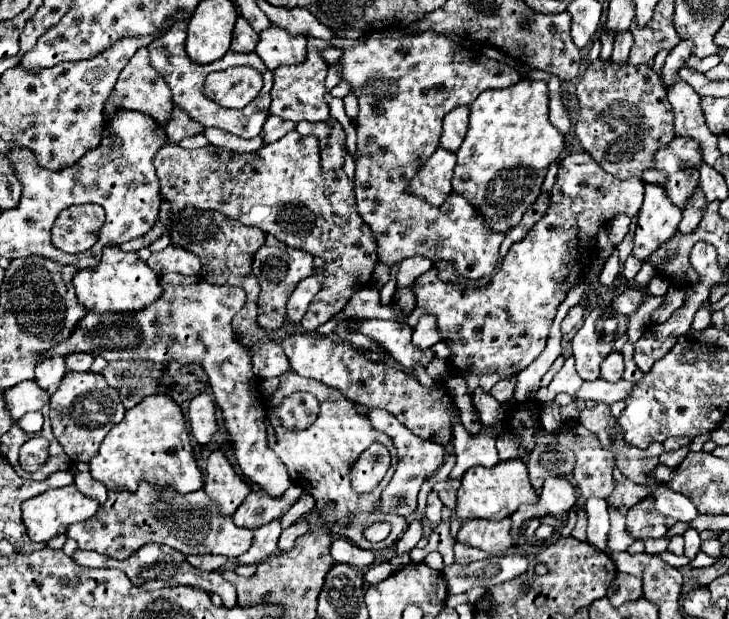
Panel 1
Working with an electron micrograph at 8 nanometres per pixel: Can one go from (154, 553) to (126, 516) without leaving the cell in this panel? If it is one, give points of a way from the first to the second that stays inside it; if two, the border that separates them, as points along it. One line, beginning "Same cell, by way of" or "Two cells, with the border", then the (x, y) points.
Two cells, with the border (145, 545), (148, 543), (159, 543), (166, 545)

